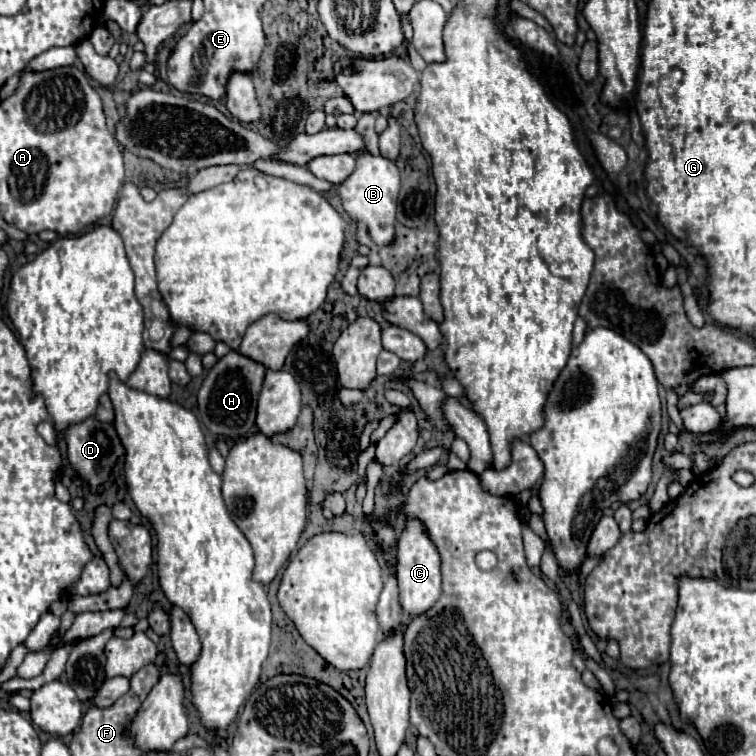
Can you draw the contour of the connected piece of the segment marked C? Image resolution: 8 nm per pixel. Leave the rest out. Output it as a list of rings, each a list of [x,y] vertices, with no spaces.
[[[408,518],[398,540],[398,556],[396,556],[400,604],[402,604],[402,612],[408,618],[426,612],[440,598],[440,564],[442,560],[438,548],[434,546],[424,522],[418,518]]]

